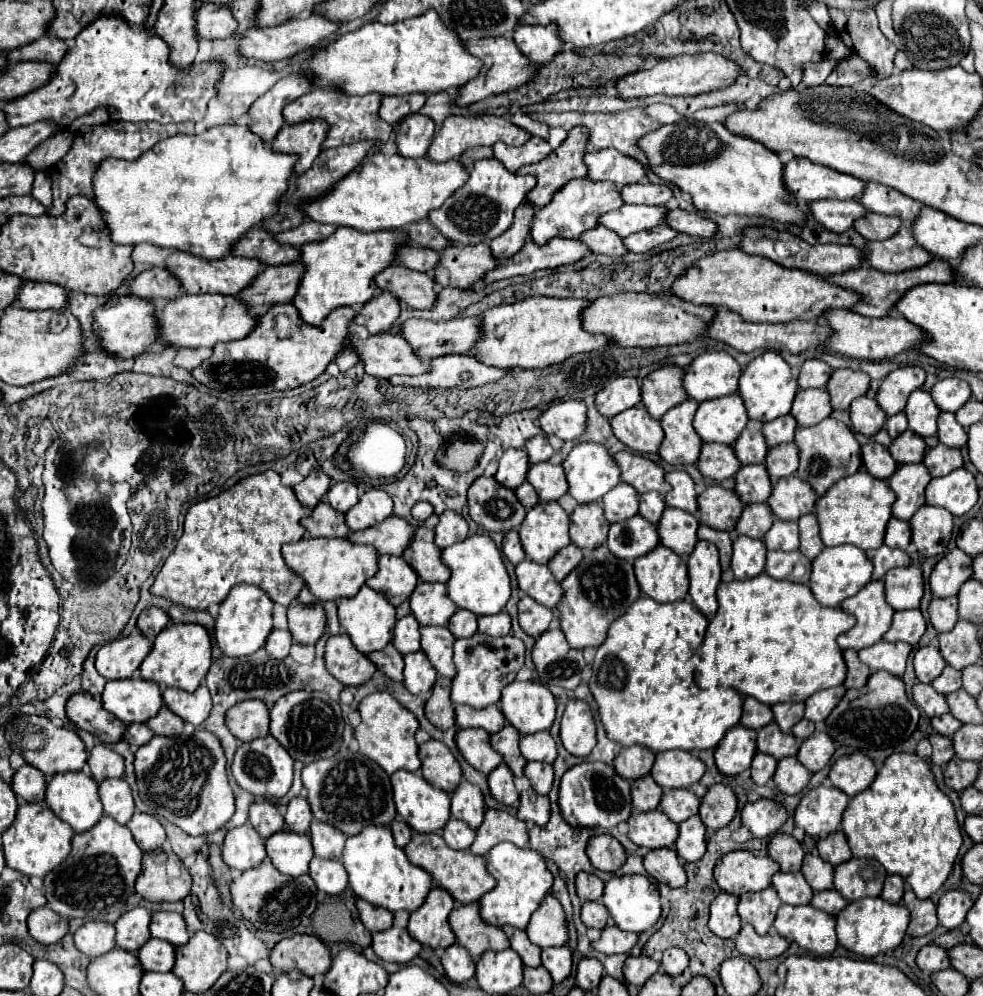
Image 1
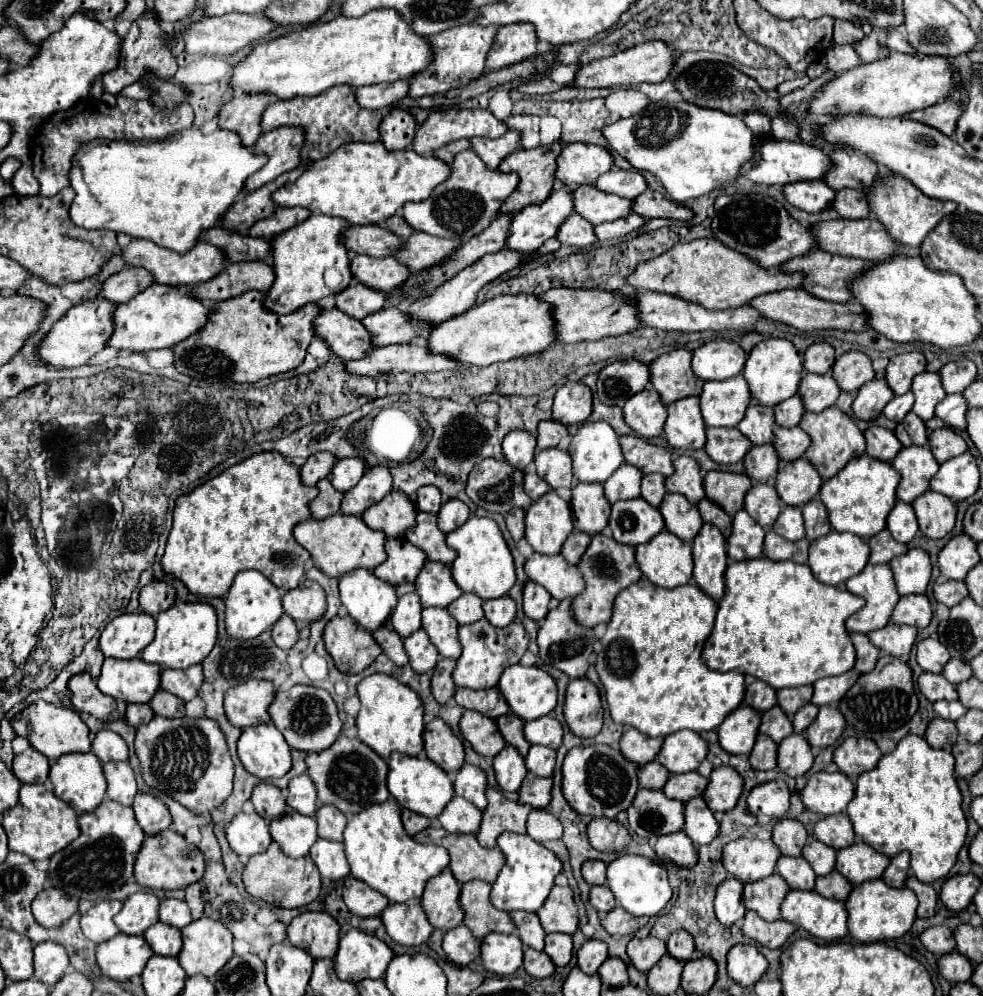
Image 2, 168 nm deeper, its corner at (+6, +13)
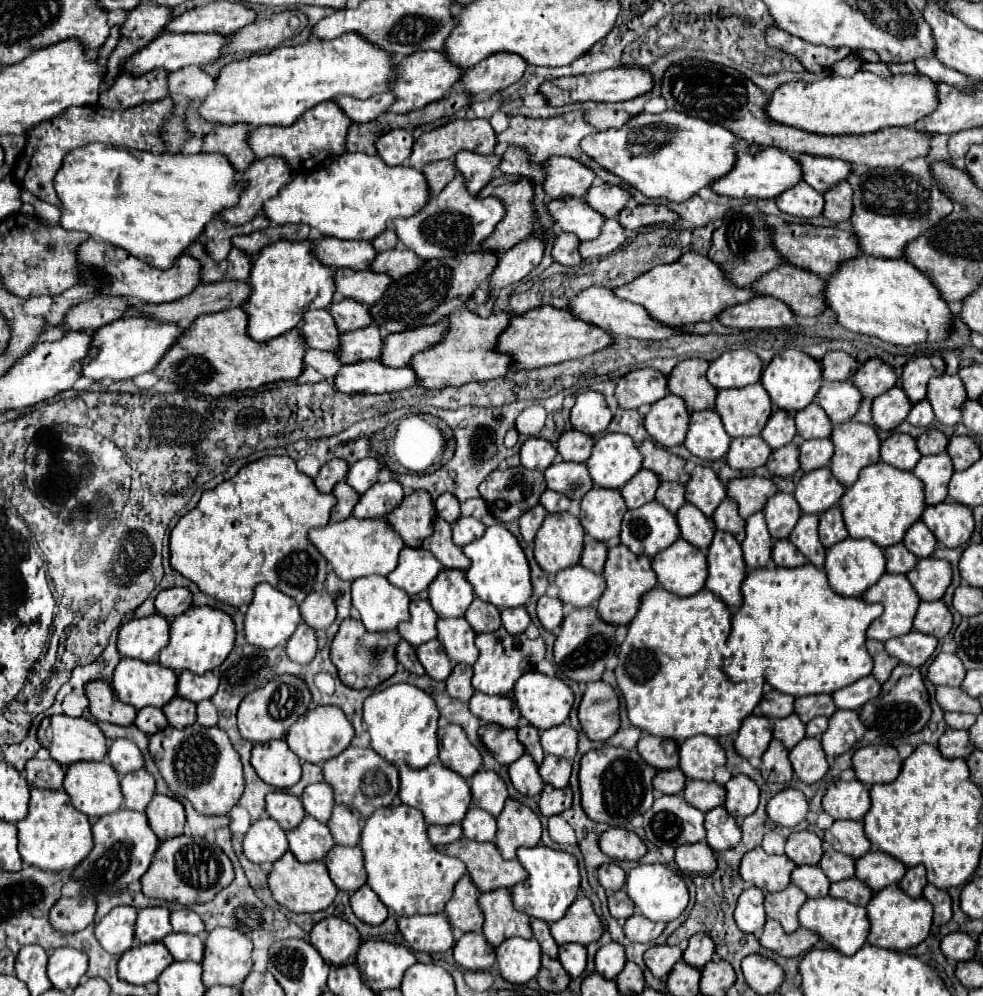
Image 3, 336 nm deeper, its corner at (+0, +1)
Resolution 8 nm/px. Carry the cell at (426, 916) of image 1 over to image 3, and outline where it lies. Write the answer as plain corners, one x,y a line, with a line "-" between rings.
467,874
455,884
453,896
443,912
453,928
461,932
481,932
483,914
477,906
477,888
473,888

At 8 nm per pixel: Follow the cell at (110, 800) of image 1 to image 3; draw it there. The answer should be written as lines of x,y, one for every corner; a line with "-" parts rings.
141,768
121,778
121,790
125,798
123,800
125,808
135,810
135,812
145,812
147,804
151,802
155,794
155,780
145,768

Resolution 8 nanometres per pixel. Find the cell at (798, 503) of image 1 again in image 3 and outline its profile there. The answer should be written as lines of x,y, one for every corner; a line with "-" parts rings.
817,468
807,472
795,484
795,500
803,514
821,514
829,506
835,506
843,496
845,488
831,476
829,468

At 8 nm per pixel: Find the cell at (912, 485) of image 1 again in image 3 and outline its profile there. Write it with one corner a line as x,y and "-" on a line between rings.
935,454
935,456
923,456
917,466
913,468
913,474
923,482
925,486
925,504
933,506
945,500
947,496
947,484
953,474
953,464
949,456

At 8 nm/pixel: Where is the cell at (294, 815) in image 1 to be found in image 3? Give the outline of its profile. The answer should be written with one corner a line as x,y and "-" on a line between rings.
325,782
309,784
301,794
301,802
307,814
311,814
315,820
321,820
325,824
333,808
333,790

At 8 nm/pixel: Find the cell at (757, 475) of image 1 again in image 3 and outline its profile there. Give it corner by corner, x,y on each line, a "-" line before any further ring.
791,442
779,450
773,450
765,468
779,476
779,478
791,478
795,474
795,470
799,468
799,460
797,460
797,446

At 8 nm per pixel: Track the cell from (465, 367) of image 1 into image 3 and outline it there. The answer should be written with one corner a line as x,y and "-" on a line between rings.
365,360
355,364
343,364
335,376
335,388
345,394
383,394
411,388
417,384
417,376
411,366
389,368
379,360

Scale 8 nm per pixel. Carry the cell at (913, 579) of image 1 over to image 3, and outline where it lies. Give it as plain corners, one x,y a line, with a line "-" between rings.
921,558
917,566
907,574
907,580
921,600
941,600
947,586
951,584
951,566
947,560

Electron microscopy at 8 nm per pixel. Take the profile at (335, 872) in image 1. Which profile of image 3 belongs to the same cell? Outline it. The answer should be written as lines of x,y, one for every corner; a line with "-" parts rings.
333,846
331,852
325,856
325,866
329,870
333,884
343,892
353,894
357,888
365,884
365,868
359,846

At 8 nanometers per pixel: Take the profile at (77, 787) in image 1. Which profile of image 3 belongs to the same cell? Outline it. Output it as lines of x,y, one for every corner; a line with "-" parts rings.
75,762
63,780
71,804
87,816
117,812
123,804
119,776
109,762

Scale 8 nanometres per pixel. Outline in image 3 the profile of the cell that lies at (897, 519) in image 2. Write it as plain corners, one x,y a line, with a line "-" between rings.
917,520
917,522
907,530
907,534
905,534
905,538
903,538
903,544
905,544
905,548
907,548
909,552
913,552
917,558
927,558
927,556
933,554
937,540
935,540
935,536
931,534
931,530
929,530
921,520

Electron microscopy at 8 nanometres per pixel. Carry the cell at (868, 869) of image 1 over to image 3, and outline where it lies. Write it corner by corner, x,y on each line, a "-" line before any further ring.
871,850
863,858
855,860
855,878
859,878
873,892
897,884
897,880
901,880
901,876
905,874
905,870
907,868
897,858
877,850

